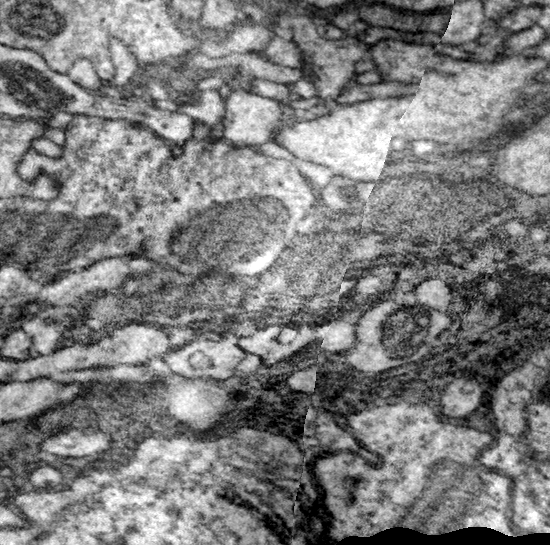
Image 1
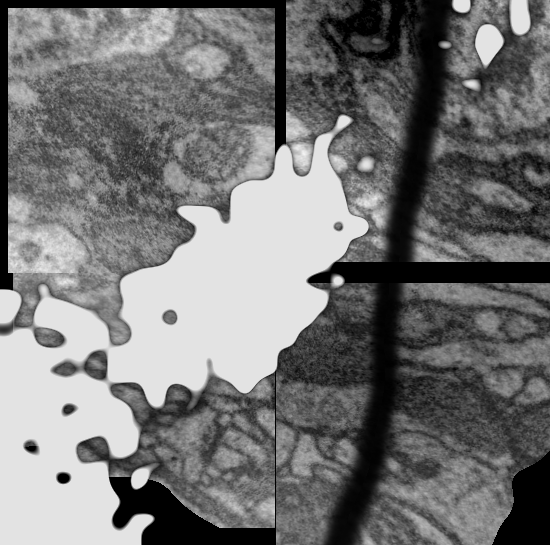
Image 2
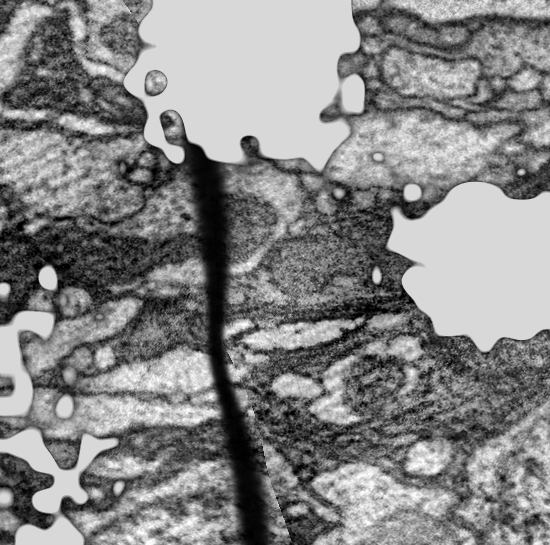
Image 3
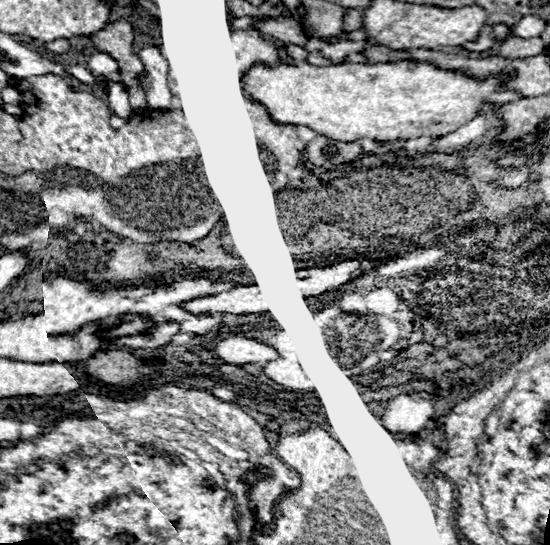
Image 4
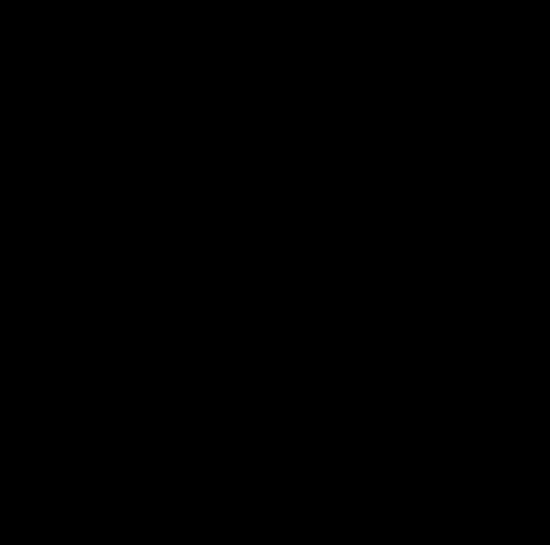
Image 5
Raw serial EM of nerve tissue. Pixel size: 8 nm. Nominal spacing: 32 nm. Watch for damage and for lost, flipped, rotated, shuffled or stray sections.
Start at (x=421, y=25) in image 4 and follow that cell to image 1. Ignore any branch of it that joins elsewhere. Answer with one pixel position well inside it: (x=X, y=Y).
(x=397, y=62)

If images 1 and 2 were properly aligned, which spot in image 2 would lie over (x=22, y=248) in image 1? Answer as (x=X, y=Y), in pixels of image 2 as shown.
(x=474, y=407)

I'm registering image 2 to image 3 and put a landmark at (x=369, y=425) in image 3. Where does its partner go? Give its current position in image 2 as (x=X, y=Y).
(x=243, y=115)

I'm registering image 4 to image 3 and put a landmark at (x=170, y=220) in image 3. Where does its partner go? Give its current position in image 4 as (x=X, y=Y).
(x=46, y=149)

